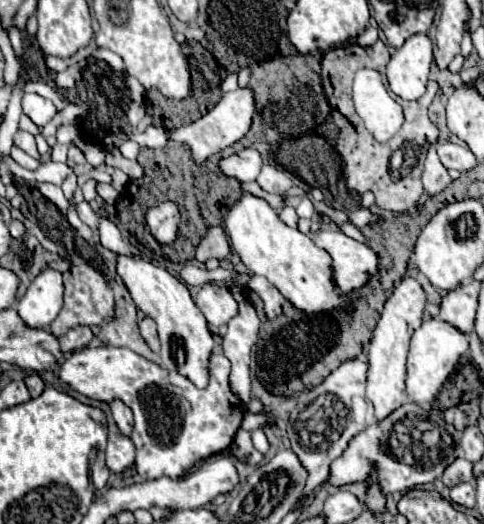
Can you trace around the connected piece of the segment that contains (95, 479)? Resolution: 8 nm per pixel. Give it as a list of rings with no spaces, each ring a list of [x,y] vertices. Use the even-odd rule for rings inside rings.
[[[98,452],[98,460],[92,466],[92,484],[94,484],[94,490],[96,492],[106,488],[108,476],[110,476],[110,470],[108,470],[108,466],[104,462],[104,452]]]

